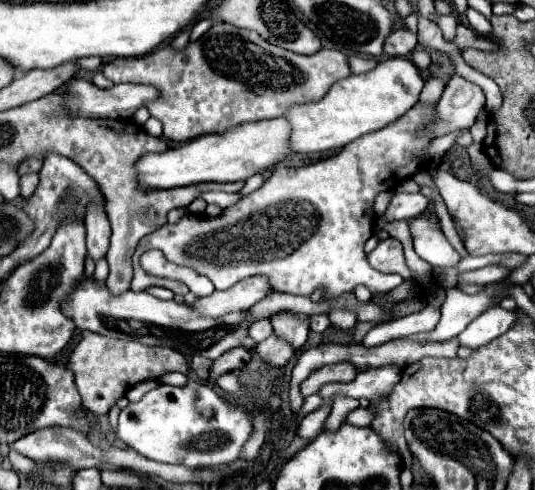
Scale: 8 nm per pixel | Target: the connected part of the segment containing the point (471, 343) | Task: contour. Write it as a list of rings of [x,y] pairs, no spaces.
[[[489,308],[483,312],[483,316],[475,318],[457,338],[461,346],[467,348],[479,348],[493,338],[499,338],[501,334],[509,332],[517,322],[517,312],[507,312],[503,308]]]

